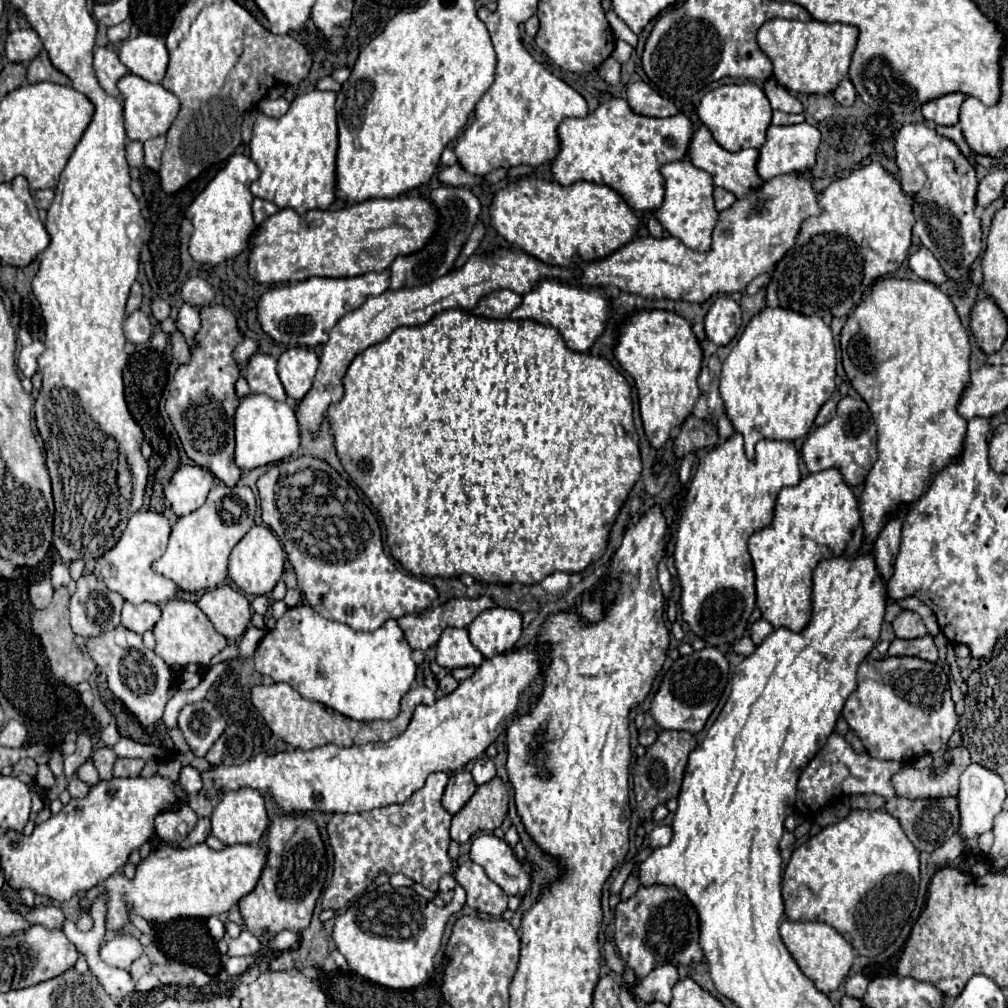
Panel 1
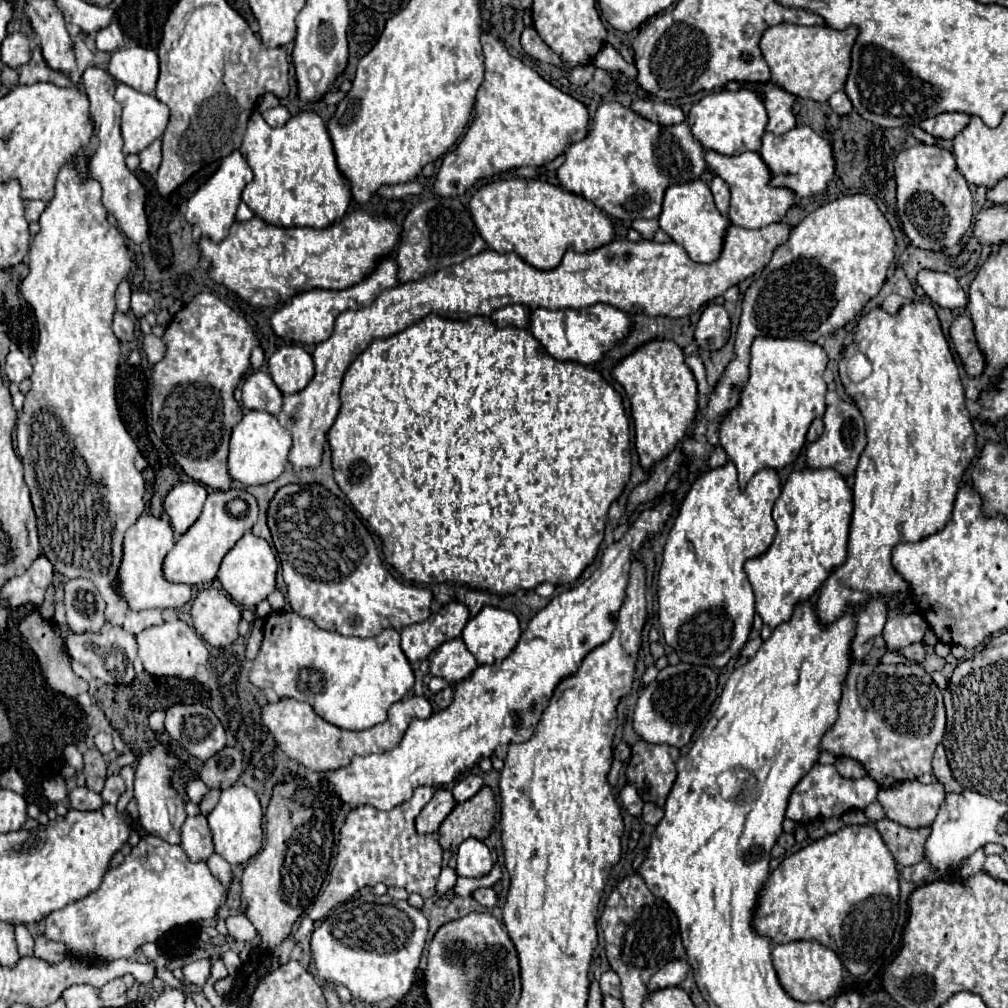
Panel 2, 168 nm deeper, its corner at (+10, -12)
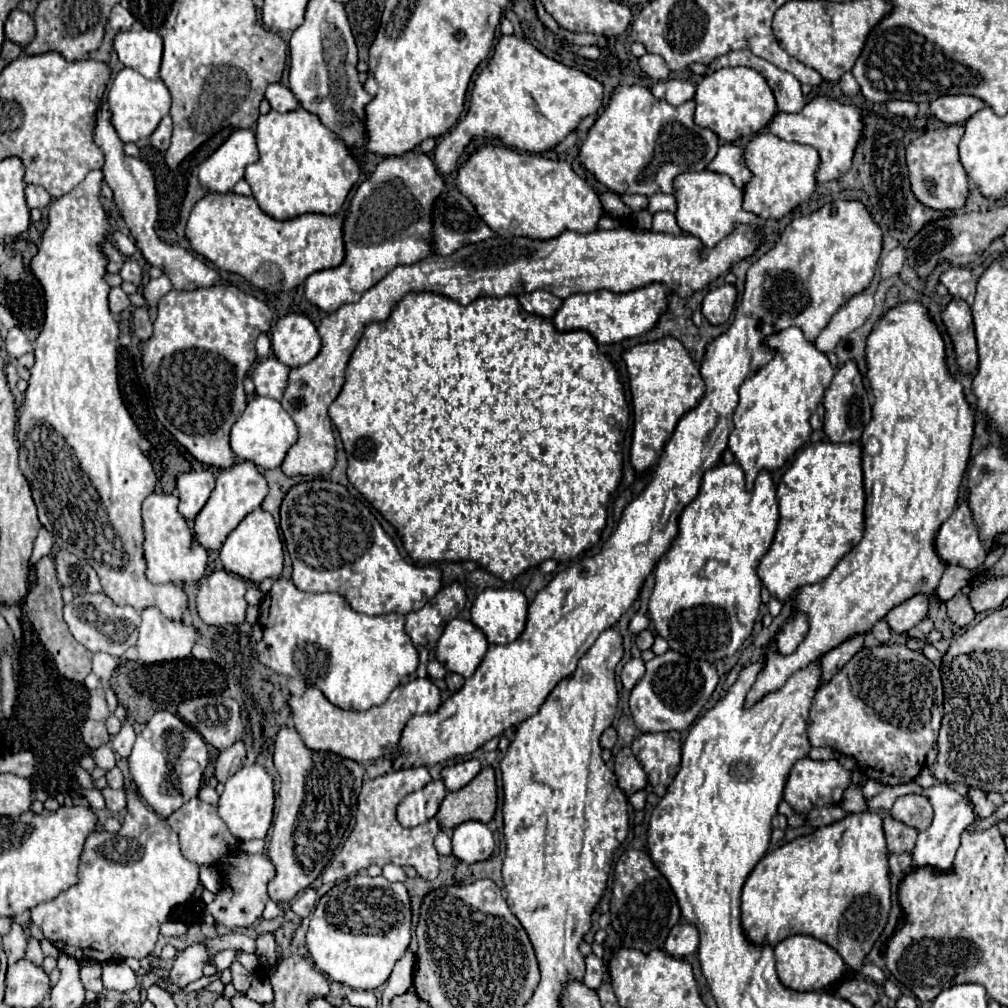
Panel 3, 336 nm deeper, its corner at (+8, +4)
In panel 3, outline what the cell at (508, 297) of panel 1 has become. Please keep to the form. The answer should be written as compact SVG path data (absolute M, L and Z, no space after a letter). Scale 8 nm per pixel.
M536 290L536 292L524 294L518 300L520 300L520 304L524 306L526 312L542 316L542 318L552 318L556 314L556 310L560 308L560 304L562 304L560 298L556 298L550 292L544 292L544 290Z

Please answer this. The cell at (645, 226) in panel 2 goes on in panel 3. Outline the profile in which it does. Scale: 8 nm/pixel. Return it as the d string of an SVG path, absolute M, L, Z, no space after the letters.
M624 194L622 196L622 202L632 208L632 212L640 212L640 210L646 210L648 206L648 198L642 196L642 194Z

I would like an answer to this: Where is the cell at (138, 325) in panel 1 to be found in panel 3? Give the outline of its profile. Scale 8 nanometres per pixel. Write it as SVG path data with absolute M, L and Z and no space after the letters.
M112 288L110 296L108 296L108 302L110 302L112 314L120 314L120 312L128 310L128 306L130 306L130 300L128 300L128 296L122 288Z

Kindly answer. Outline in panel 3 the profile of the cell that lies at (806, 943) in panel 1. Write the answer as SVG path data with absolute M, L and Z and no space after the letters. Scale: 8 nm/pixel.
M804 934L788 936L786 940L782 940L774 948L774 956L776 956L776 972L778 972L780 982L786 988L796 990L796 992L824 990L824 988L836 984L836 980L840 980L840 976L846 970L842 956L834 948L830 948L828 944L824 944L812 936L804 936Z

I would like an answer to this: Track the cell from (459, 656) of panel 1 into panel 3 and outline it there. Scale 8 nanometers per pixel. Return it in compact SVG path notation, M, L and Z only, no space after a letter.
M454 618L444 626L436 648L436 658L450 672L470 678L482 662L488 646L490 644L480 628L476 628L470 620Z

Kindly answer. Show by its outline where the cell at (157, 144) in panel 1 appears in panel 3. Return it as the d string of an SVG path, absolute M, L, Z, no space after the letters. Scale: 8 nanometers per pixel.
M166 114L162 118L162 122L158 124L158 128L154 130L154 134L150 136L150 142L156 150L160 152L166 152L168 146L170 146L170 138L172 138L172 118Z

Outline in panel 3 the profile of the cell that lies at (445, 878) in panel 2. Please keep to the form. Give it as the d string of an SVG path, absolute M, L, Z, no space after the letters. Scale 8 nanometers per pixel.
M438 830L436 838L434 838L434 846L436 846L436 850L438 850L440 856L450 856L452 854L452 842L450 842L448 834L442 832L442 830Z

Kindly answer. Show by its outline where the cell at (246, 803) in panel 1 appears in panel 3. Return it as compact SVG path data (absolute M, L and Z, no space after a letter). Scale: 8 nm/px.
M260 764L244 766L226 780L218 802L218 814L240 840L248 842L254 838L266 838L274 816L274 778Z

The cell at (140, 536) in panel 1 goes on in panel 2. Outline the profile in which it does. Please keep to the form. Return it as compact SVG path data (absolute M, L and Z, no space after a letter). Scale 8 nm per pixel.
M142 514L136 524L126 530L124 548L122 548L122 562L118 566L116 588L118 596L126 600L130 610L148 610L148 608L182 608L190 596L192 586L186 584L170 584L162 576L162 560L166 552L174 546L174 532L166 518L154 518L152 514Z

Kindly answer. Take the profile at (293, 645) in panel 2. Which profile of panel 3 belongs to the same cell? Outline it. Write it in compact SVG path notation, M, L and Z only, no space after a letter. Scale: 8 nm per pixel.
M288 578L274 580L272 590L260 604L258 622L264 630L264 640L258 644L258 660L278 674L302 678L306 684L320 688L332 704L344 710L368 710L384 704L390 692L418 666L418 652L404 630L402 614L360 614L350 608L344 596L336 592L302 592Z

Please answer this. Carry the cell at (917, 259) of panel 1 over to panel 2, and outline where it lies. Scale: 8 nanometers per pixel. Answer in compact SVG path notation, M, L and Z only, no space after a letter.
M920 270L916 276L918 286L924 288L926 296L942 308L964 308L966 306L966 292L960 288L958 280L948 272L934 272L934 270Z

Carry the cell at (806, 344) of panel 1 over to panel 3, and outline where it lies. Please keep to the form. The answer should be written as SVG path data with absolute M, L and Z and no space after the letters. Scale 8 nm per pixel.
M788 328L766 340L778 354L740 386L740 402L734 410L734 430L730 432L730 450L746 476L748 492L760 472L782 468L808 440L810 414L822 402L826 384L834 370L828 358L808 342L800 328Z

